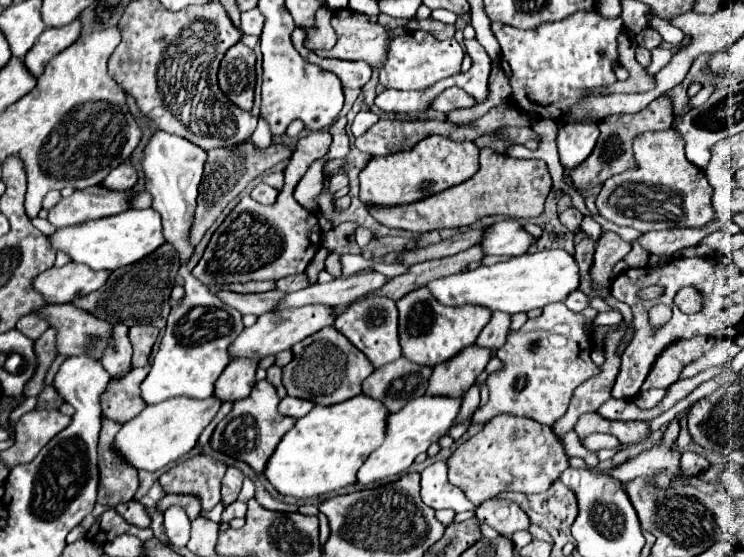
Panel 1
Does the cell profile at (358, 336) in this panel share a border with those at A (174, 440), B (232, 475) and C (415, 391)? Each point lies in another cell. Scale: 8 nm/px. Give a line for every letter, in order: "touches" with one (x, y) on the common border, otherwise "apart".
A: apart
B: apart
C: touches (389, 362)

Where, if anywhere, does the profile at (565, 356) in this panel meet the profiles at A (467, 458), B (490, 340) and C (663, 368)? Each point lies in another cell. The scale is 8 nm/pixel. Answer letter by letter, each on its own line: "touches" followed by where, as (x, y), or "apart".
A: touches (521, 416)
B: touches (504, 342)
C: apart

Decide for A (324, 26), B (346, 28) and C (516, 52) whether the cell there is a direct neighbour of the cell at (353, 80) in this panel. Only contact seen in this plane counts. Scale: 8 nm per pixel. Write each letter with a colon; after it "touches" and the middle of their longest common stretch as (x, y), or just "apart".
A: touches (304, 40)
B: touches (343, 59)
C: apart

